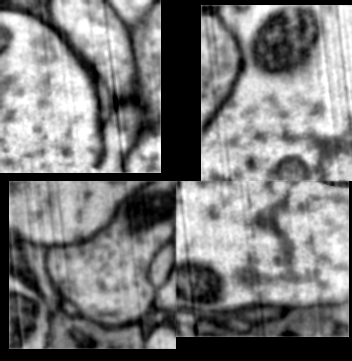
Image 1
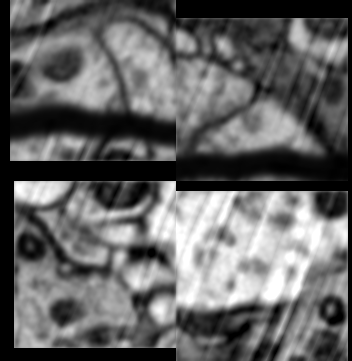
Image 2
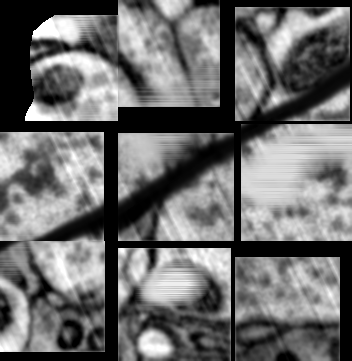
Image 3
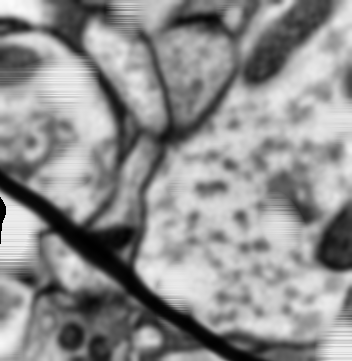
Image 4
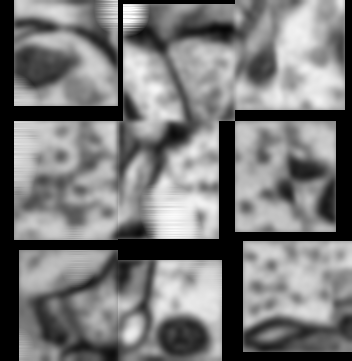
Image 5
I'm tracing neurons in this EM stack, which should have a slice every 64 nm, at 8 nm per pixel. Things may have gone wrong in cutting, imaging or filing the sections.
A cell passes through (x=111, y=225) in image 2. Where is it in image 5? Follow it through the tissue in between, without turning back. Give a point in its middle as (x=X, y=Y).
(x=134, y=327)

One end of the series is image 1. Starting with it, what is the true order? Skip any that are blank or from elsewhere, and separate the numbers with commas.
1, 3, 4, 5, 2

